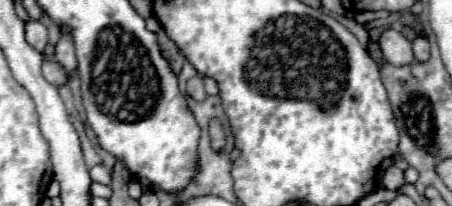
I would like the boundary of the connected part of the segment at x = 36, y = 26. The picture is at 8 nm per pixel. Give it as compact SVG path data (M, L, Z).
M29 21L25 25L25 39L33 49L43 53L45 45L47 45L47 27L39 21Z

